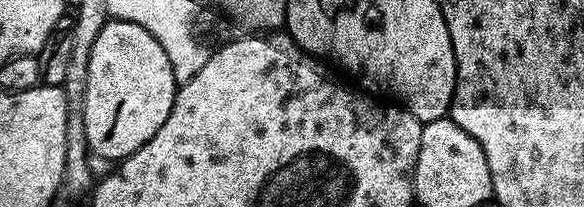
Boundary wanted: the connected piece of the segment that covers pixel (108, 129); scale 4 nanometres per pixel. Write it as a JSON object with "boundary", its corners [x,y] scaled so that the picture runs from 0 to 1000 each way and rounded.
{"boundary":[[[187,97],[166,198],[159,208],[159,251],[152,251],[152,386],[146,425],[146,657],[149,710],[158,749],[178,773],[209,773],[219,763],[235,715],[241,715],[283,599],[289,541],[296,522],[296,483],[303,401],[296,367],[296,329],[289,309],[289,271],[283,271],[283,232],[260,164],[248,155],[226,106]]]}

